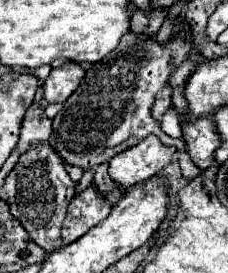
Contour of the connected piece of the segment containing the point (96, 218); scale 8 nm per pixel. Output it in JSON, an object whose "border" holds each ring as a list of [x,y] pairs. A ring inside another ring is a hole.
{"border":[[[94,187],[84,189],[78,193],[68,207],[68,215],[62,225],[62,239],[64,245],[74,243],[80,239],[86,231],[90,231],[94,225],[98,225],[102,219],[110,215],[110,205],[94,191]]]}

